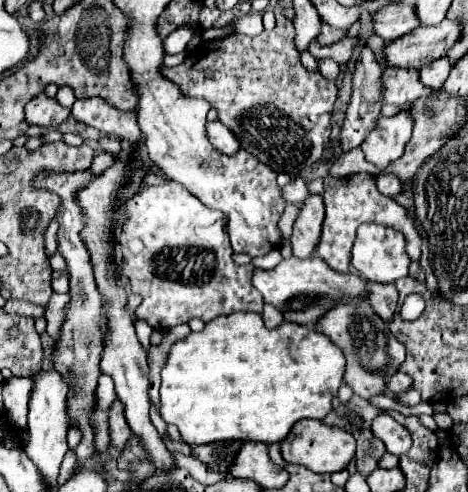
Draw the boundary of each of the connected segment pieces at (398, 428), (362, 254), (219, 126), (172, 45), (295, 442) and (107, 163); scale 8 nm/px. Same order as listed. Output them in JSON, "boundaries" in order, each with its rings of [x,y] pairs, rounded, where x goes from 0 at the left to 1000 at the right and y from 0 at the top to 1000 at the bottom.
{"boundaries":[[[[806,843],[793,860],[793,876],[806,892],[823,900],[827,921],[840,921],[848,929],[870,921],[878,909],[874,876],[861,864],[853,864],[844,852],[835,852],[831,843]]],[[[776,453],[763,465],[763,486],[750,506],[750,539],[788,571],[806,575],[840,575],[857,563],[870,563],[874,551],[874,518],[865,514],[865,482],[835,465],[806,453]]],[[[468,246],[442,250],[442,283],[464,307],[472,307],[481,315],[498,315],[502,303],[511,303],[511,291],[502,287],[502,274]]],[[[404,51],[382,55],[348,83],[353,106],[387,108],[387,104],[400,96],[400,83],[406,83],[419,67],[421,63],[412,61],[412,57]]],[[[639,856],[639,864],[626,864],[622,880],[605,892],[600,925],[613,941],[639,941],[669,961],[716,961],[737,953],[759,925],[759,892],[750,880],[737,880],[724,868],[703,868],[686,856]]],[[[229,309],[212,311],[203,323],[199,323],[199,335],[194,335],[194,352],[203,352],[203,356],[216,354],[216,348],[237,339],[244,331],[244,319]]]]}

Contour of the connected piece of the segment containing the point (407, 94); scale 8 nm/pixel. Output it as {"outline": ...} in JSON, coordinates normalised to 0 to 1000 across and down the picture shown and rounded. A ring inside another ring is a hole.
{"outline":[[[827,136],[814,152],[818,173],[818,209],[840,209],[861,217],[870,205],[887,205],[895,197],[921,193],[921,181],[912,181],[895,165],[891,140],[853,140],[853,136]]]}

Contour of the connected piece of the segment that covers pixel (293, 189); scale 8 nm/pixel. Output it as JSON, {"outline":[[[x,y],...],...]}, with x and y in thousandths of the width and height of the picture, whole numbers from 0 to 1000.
{"outline":[[[635,360],[635,364],[626,364],[618,376],[609,376],[609,380],[600,384],[600,392],[605,392],[609,413],[647,413],[652,400],[660,396],[660,384],[656,384],[656,376],[652,376],[652,364]]]}

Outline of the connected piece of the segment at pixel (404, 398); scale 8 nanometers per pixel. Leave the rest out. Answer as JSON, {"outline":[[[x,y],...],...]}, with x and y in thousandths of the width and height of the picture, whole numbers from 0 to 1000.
{"outline":[[[887,791],[848,799],[846,807],[848,815],[865,825],[887,825],[902,815],[897,801]]]}

